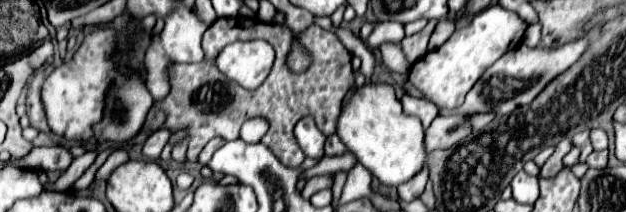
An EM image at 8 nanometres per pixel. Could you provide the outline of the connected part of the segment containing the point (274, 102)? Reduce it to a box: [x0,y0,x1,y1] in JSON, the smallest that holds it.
[147,17,355,169]

